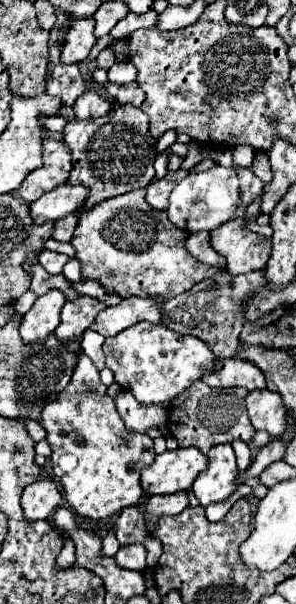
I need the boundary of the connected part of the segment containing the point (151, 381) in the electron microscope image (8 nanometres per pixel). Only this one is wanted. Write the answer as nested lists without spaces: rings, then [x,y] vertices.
[[[136,323],[114,337],[106,337],[104,355],[106,367],[114,373],[116,383],[122,385],[122,389],[132,391],[140,403],[170,403],[194,381],[212,373],[218,361],[202,339],[178,335],[176,331],[154,323]]]

